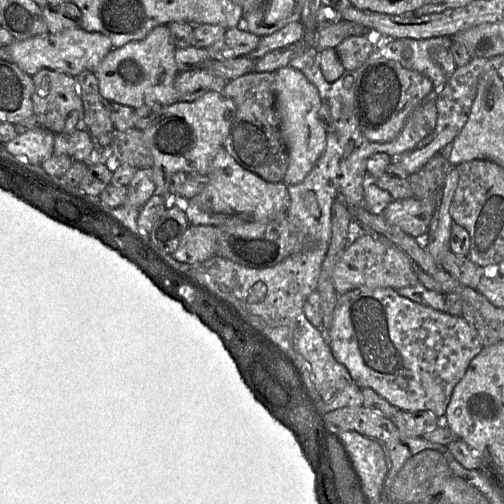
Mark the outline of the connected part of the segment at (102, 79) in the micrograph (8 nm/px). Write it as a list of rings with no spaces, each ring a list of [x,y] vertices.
[[[168,25],[155,27],[142,40],[113,48],[94,71],[100,94],[111,103],[116,102],[133,109],[153,102],[159,102],[163,106],[178,102],[174,87],[175,78],[179,73],[175,50]]]

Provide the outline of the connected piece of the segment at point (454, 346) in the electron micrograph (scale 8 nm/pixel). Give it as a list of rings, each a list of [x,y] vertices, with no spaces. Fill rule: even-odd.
[[[361,287],[339,294],[334,309],[333,322],[326,333],[326,338],[336,360],[347,368],[352,379],[361,389],[373,389],[378,395],[400,410],[407,412],[428,411],[437,417],[441,417],[446,413],[454,387],[464,376],[471,360],[478,355],[483,348],[476,330],[461,316],[452,316],[446,312],[440,312],[431,307],[413,302],[401,296],[392,288]]]

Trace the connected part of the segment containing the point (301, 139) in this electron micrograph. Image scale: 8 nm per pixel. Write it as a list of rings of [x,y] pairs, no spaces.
[[[286,66],[275,72],[275,109],[289,155],[283,179],[286,185],[303,182],[325,151],[327,132],[319,119],[321,103],[317,88],[299,70]]]

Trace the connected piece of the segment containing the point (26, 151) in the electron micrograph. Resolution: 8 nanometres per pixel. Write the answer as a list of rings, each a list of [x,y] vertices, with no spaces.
[[[37,126],[26,133],[17,135],[5,143],[6,149],[13,155],[23,157],[32,164],[42,164],[53,156],[55,134]]]

